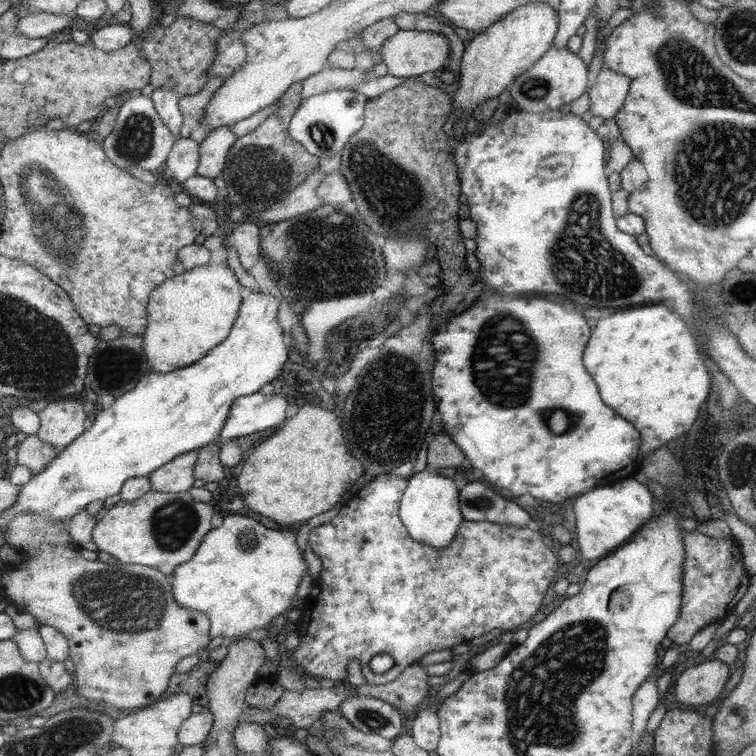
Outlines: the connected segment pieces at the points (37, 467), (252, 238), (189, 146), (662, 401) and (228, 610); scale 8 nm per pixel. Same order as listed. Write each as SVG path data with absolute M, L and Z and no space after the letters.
M37 434L28 435L24 441L18 442L17 447L17 464L26 466L33 475L48 468L60 452L50 443L42 441Z
M246 219L237 224L229 237L232 246L238 252L242 266L248 271L261 259L262 248L260 237L261 224L253 219Z
M179 137L173 144L166 166L171 178L182 184L188 178L197 175L200 161L198 142L192 138Z
M644 306L598 320L594 326L594 338L590 338L590 346L585 348L584 363L590 366L590 374L598 378L606 406L614 406L622 418L630 418L630 422L642 430L642 456L652 454L656 448L688 432L706 404L712 386L708 368L700 356L690 328L678 313L670 312L666 306Z
M226 516L224 524L210 530L210 533L197 553L188 563L178 566L172 577L174 599L182 607L202 611L211 622L211 640L224 637L226 640L249 633L252 630L264 629L278 614L288 610L300 580L306 576L308 566L298 550L296 536L288 530L270 530L260 522L248 516Z

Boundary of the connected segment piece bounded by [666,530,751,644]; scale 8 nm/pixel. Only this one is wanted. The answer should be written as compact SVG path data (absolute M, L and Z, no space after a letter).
M697 530L683 532L685 562L682 565L682 582L685 592L682 593L681 616L674 630L669 630L666 638L676 644L686 644L693 640L706 626L718 620L725 620L736 610L738 602L749 590L750 574L746 573L743 564L740 542L734 536L713 538Z

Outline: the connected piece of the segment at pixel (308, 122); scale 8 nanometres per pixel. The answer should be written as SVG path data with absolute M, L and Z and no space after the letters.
M330 90L316 96L310 96L298 111L294 113L289 124L289 134L306 148L309 154L318 158L341 155L342 150L365 124L365 108L368 99L353 90Z

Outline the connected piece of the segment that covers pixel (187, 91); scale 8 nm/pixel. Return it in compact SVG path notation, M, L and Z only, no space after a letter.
M177 15L176 21L163 27L155 22L144 34L137 45L152 67L152 86L156 89L165 87L179 97L200 93L207 84L208 68L217 56L217 41L225 31L206 22Z

